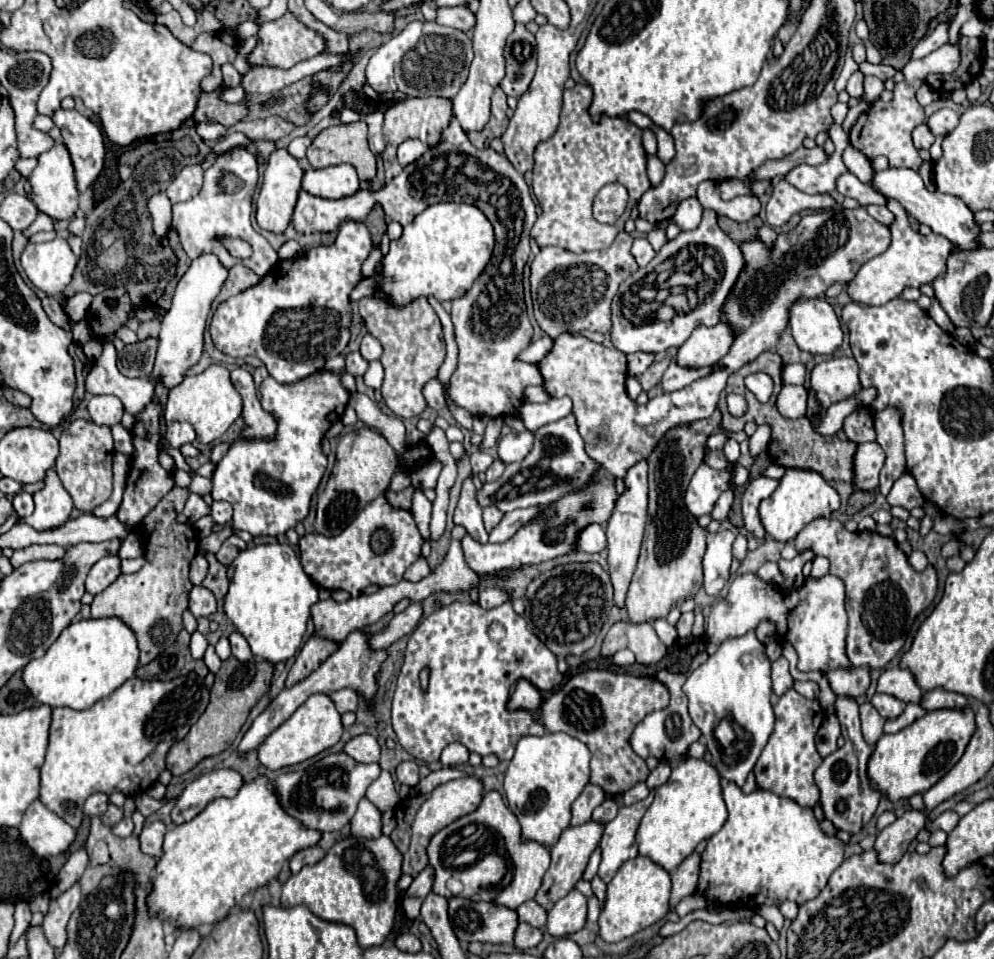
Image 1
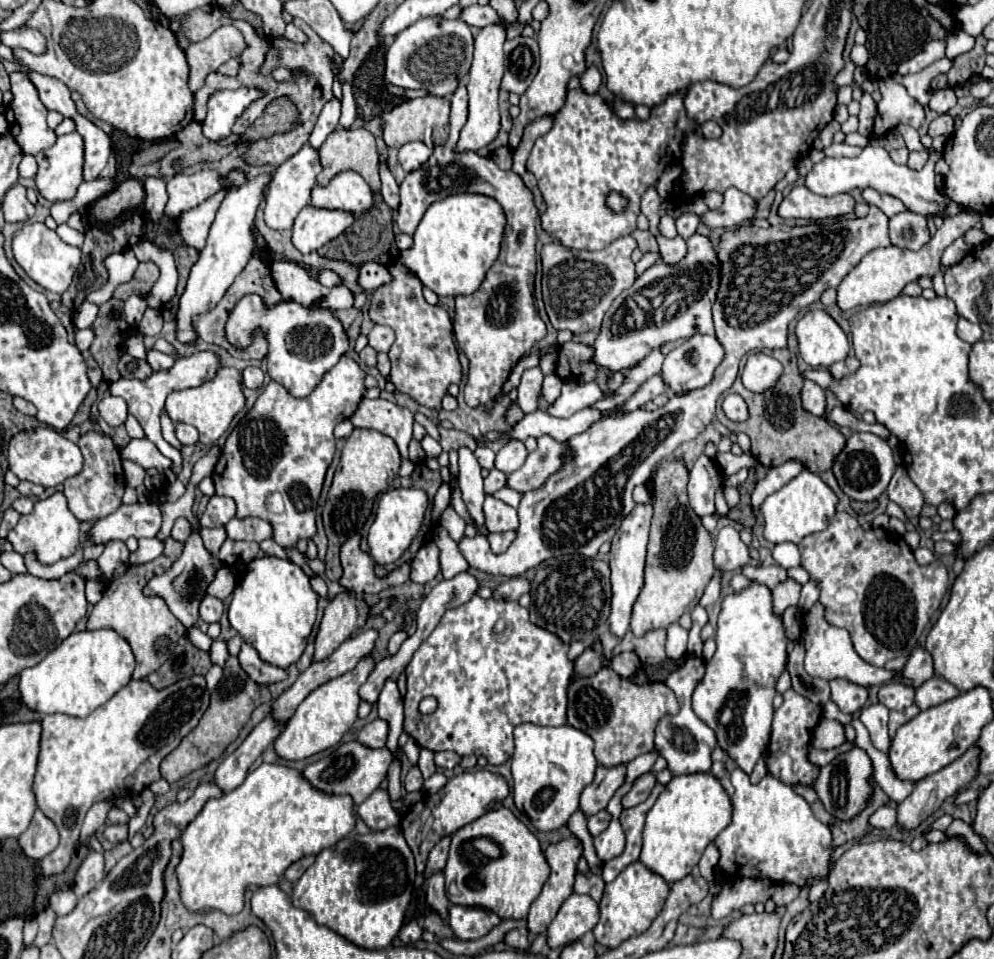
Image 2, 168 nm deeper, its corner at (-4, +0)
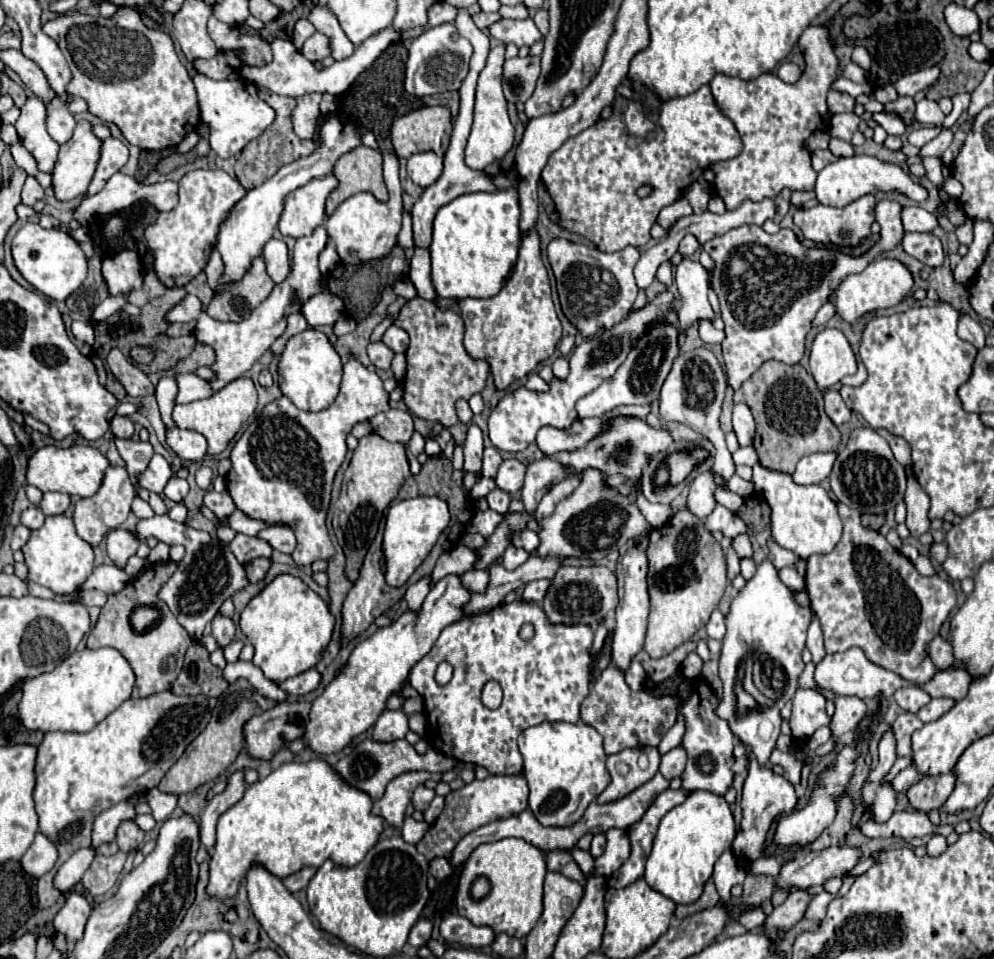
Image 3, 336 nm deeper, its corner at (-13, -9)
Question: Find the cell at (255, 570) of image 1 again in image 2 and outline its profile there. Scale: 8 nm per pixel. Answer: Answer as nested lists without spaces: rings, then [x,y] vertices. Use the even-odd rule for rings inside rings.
[[[261,557],[249,563],[249,571],[235,587],[229,605],[229,623],[245,643],[255,647],[259,657],[275,667],[289,667],[305,651],[307,637],[315,625],[319,595],[311,589],[309,577],[299,565],[279,557]]]

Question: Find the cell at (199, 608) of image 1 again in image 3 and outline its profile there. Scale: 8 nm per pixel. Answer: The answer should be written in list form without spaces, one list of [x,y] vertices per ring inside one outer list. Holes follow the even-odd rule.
[[[216,614],[214,620],[212,620],[212,636],[218,640],[220,646],[226,646],[234,640],[234,622],[232,618],[228,616],[222,616],[222,614]]]

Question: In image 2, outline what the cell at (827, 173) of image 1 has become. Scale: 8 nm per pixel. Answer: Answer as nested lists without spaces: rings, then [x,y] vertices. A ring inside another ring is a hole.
[[[867,145],[867,147],[863,147],[863,151],[857,157],[839,157],[839,159],[837,157],[825,157],[825,159],[821,159],[819,163],[813,165],[811,173],[805,179],[805,185],[813,193],[823,195],[823,197],[833,197],[833,195],[839,195],[839,193],[847,193],[847,191],[857,189],[857,187],[859,189],[871,187],[879,193],[887,193],[887,195],[893,195],[893,197],[901,199],[915,213],[933,217],[933,215],[943,215],[945,205],[951,201],[947,195],[941,195],[935,187],[933,167],[935,167],[937,159],[939,159],[939,153],[933,151],[929,155],[927,165],[921,171],[913,171],[907,165],[897,165],[883,147]]]

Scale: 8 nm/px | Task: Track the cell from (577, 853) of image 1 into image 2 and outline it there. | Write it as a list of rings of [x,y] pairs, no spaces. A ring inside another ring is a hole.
[[[571,837],[571,839],[565,839],[565,841],[559,841],[555,845],[549,845],[545,849],[545,859],[551,867],[551,873],[549,873],[549,879],[547,883],[543,885],[543,891],[539,893],[539,897],[533,901],[531,905],[531,911],[527,915],[527,929],[533,933],[533,935],[539,935],[539,933],[545,933],[549,923],[553,921],[553,917],[557,915],[561,903],[573,893],[573,881],[575,881],[575,873],[577,873],[577,859],[581,857],[581,841],[577,837]]]

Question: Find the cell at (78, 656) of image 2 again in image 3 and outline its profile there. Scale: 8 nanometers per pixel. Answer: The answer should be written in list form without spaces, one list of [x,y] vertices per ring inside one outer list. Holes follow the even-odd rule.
[[[106,646],[98,650],[80,650],[68,656],[52,672],[30,678],[22,686],[20,718],[28,730],[68,730],[88,732],[132,696],[136,676],[118,650]]]

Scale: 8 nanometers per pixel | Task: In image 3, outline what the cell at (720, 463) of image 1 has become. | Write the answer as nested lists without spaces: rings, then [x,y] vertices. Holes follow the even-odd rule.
[[[760,463],[752,466],[752,482],[758,494],[766,498],[772,508],[772,538],[778,546],[792,550],[800,558],[808,558],[812,554],[828,554],[842,536],[842,520],[838,516],[836,502],[828,496],[828,492],[818,486],[798,486],[792,482],[790,474],[774,472],[764,468]]]

